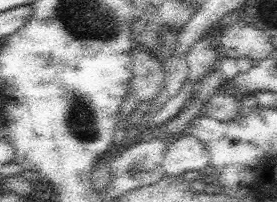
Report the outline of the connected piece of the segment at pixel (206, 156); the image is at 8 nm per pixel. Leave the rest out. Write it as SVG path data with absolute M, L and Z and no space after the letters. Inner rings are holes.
M182 135L168 147L164 171L166 177L178 177L188 171L210 171L210 151L204 145L204 141L196 139L194 135Z

